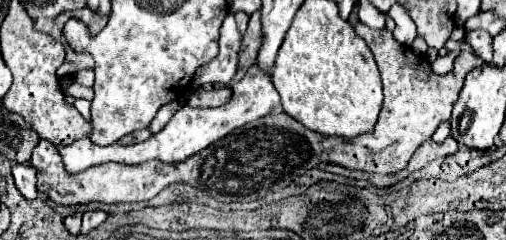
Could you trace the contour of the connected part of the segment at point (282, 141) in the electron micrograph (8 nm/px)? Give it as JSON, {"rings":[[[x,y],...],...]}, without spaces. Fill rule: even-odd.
{"rings":[[[356,22],[356,34],[360,38],[366,40],[368,48],[374,54],[374,60],[380,68],[380,76],[382,76],[382,86],[384,86],[384,104],[382,104],[382,112],[380,118],[374,126],[372,132],[360,134],[356,138],[338,138],[338,136],[322,136],[316,134],[314,130],[302,126],[298,120],[294,120],[292,116],[288,116],[286,112],[278,112],[278,114],[270,114],[264,116],[252,124],[246,124],[238,130],[234,130],[232,134],[228,134],[226,138],[214,142],[214,146],[204,148],[202,152],[190,156],[184,162],[178,164],[164,164],[158,160],[150,160],[138,166],[128,166],[128,164],[118,164],[118,162],[106,162],[100,166],[92,166],[88,170],[84,170],[82,174],[66,174],[62,156],[58,154],[58,146],[52,144],[46,138],[40,138],[38,146],[32,152],[32,160],[30,164],[38,170],[38,190],[46,192],[54,202],[58,204],[88,204],[88,202],[106,202],[106,204],[116,204],[116,202],[144,202],[154,198],[158,192],[162,192],[166,186],[182,182],[182,184],[190,184],[198,190],[202,190],[204,194],[212,194],[214,200],[220,202],[252,202],[258,198],[264,198],[272,192],[278,192],[282,188],[286,188],[294,176],[302,176],[306,174],[310,168],[318,166],[320,162],[332,162],[332,164],[340,164],[344,168],[352,168],[352,170],[368,170],[368,172],[378,172],[378,174],[392,174],[398,172],[402,168],[408,166],[408,160],[412,158],[414,150],[428,140],[434,130],[438,128],[438,124],[442,120],[448,120],[452,114],[452,104],[456,102],[458,94],[460,94],[460,86],[464,82],[464,76],[470,72],[470,68],[474,66],[482,66],[484,60],[478,58],[472,52],[460,52],[458,58],[454,60],[454,68],[444,74],[444,76],[436,76],[430,70],[430,64],[424,56],[418,56],[412,48],[404,48],[398,40],[394,40],[394,34],[390,30],[374,30],[370,26],[366,26],[364,22]]]}

